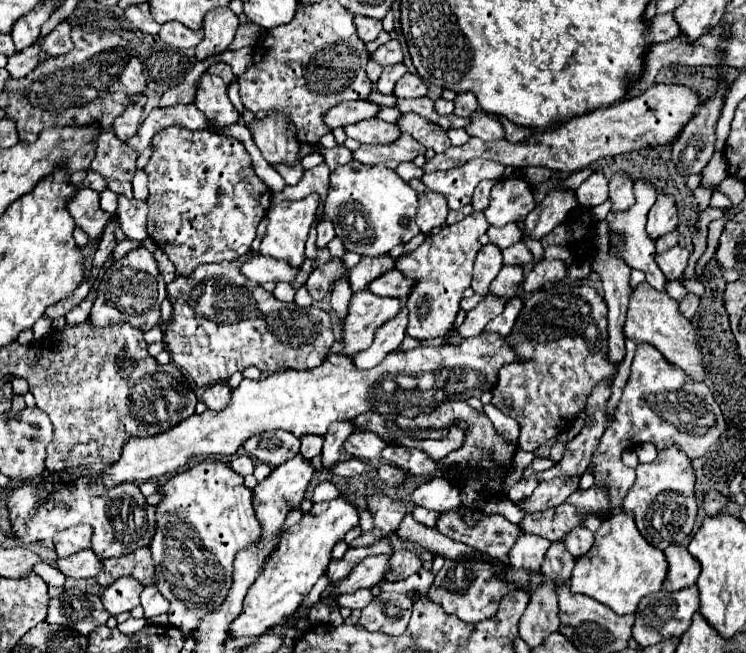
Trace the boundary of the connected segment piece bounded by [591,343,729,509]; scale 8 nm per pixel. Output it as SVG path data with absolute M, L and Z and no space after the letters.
M639 343L629 381L615 409L615 417L605 429L591 461L595 467L595 483L609 485L611 507L619 509L635 481L635 471L623 471L623 461L619 459L625 449L633 449L641 443L653 443L659 451L679 445L689 459L697 459L703 457L711 445L719 443L727 429L729 425L705 383L693 381L683 369L677 369L677 365L665 361L653 345Z

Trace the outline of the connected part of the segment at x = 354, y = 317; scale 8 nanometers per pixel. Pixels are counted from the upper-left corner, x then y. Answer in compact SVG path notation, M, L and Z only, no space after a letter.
M369 289L353 293L349 303L349 315L343 321L345 353L353 355L371 347L375 331L401 311L401 301L389 297L377 297Z

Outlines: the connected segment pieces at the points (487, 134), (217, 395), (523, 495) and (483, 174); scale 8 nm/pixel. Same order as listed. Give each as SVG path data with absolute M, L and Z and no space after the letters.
M481 111L471 113L469 125L465 127L465 131L467 131L471 137L479 137L479 139L483 139L483 141L493 141L493 139L504 138L501 122L497 121L495 117L491 117L491 115L487 115L487 113L481 113Z
M217 383L213 387L207 387L201 395L203 395L203 401L209 409L215 409L215 411L221 411L225 405L229 405L229 397L231 397L231 387L227 383Z
M529 477L529 479L519 479L519 481L509 489L507 497L509 497L515 505L519 505L519 503L523 503L523 501L535 491L537 485L539 485L539 483L537 483L537 479L533 479L533 477Z
M474 158L467 165L453 167L447 171L437 173L425 173L421 181L435 193L441 193L447 199L449 207L465 207L471 203L473 189L483 179L501 179L503 177L503 165L493 161L481 161Z

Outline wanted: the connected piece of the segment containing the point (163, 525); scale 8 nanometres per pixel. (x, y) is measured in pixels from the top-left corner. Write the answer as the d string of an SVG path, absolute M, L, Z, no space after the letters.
M203 461L189 471L183 471L159 487L165 499L157 505L157 533L151 541L151 555L155 563L155 585L171 603L169 625L181 629L185 635L197 627L197 621L211 613L225 601L229 585L233 583L233 559L241 549L253 545L261 535L261 525L253 509L253 491L245 487L243 477L233 473L225 463Z

